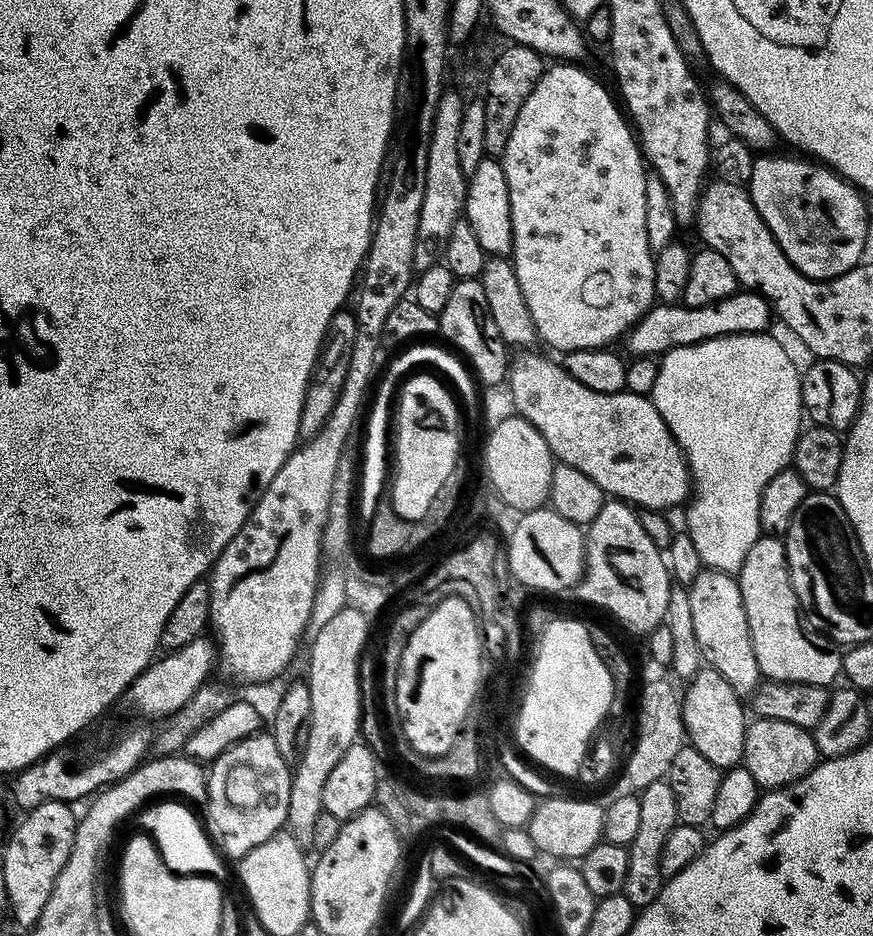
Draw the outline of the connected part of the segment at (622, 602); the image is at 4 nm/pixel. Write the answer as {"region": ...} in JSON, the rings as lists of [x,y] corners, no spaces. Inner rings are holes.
{"region":[[[615,498],[605,499],[598,518],[587,525],[584,537],[584,574],[574,592],[588,604],[596,608],[605,608],[616,620],[621,620],[628,628],[647,634],[665,623],[667,603],[670,602],[670,590],[674,583],[666,563],[665,553],[642,530],[638,522],[637,509],[633,505]]]}

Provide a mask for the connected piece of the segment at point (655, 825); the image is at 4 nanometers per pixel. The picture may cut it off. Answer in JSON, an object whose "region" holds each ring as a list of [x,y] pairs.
{"region":[[[667,779],[650,782],[650,786],[639,789],[638,795],[640,797],[638,834],[634,837],[634,842],[627,847],[630,854],[630,870],[626,870],[623,893],[639,910],[650,906],[650,902],[658,898],[660,889],[664,887],[666,877],[662,874],[660,865],[662,846],[666,846],[670,830],[674,830],[674,826],[678,823],[676,819],[678,806],[674,802],[674,790],[670,790]]]}

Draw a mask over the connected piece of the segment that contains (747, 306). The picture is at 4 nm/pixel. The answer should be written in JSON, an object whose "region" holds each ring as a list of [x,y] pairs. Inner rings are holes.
{"region":[[[737,290],[732,296],[722,298],[718,302],[710,302],[706,306],[686,306],[679,304],[657,303],[647,312],[647,314],[638,321],[632,329],[628,331],[626,343],[628,348],[636,358],[660,358],[665,352],[681,348],[682,346],[694,346],[707,340],[713,340],[719,336],[738,336],[741,334],[764,334],[769,331],[768,323],[773,323],[774,313],[772,306],[765,296],[758,292],[747,290]]]}

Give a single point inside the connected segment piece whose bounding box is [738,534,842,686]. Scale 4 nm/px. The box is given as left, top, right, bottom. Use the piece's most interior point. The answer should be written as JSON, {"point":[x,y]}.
{"point":[784,652]}

